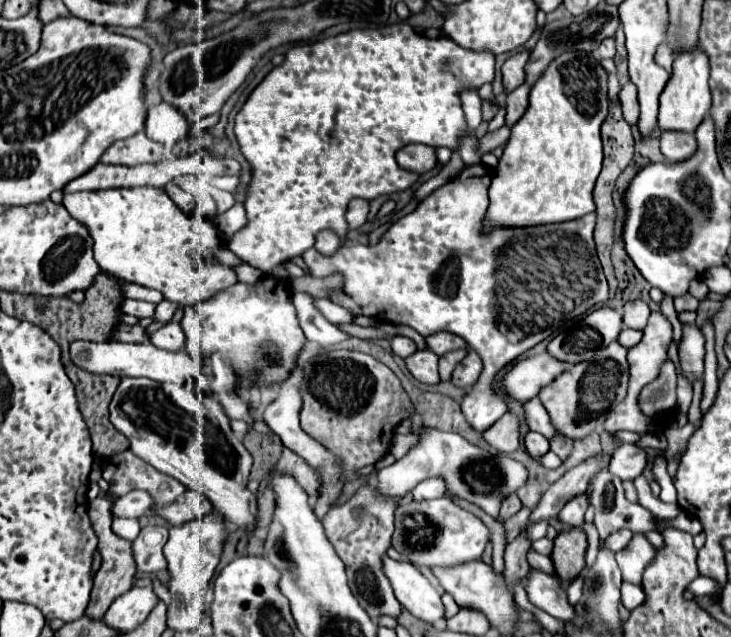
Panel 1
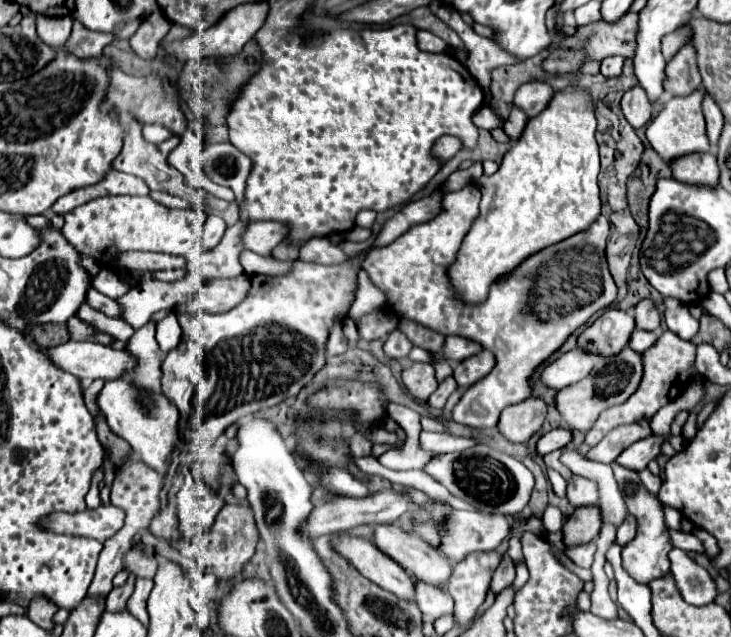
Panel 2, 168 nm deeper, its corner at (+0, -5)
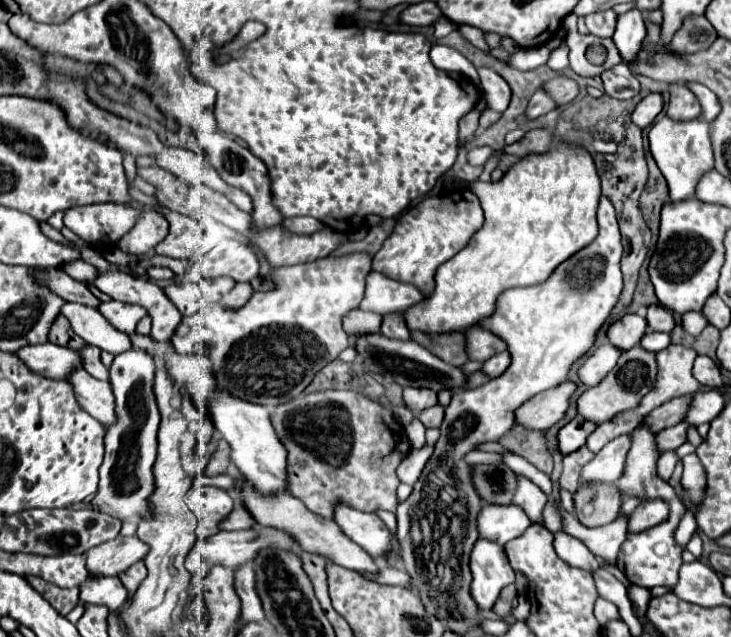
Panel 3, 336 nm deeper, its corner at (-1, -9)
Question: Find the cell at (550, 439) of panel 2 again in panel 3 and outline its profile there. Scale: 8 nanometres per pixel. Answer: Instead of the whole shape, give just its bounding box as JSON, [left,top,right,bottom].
[559,417,597,455]

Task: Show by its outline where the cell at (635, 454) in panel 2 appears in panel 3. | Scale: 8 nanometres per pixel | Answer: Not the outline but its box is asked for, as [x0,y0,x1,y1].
[657,423,691,451]

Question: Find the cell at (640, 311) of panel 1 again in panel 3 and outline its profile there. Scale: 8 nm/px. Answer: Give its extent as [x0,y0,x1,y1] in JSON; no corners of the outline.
[647,305,675,333]

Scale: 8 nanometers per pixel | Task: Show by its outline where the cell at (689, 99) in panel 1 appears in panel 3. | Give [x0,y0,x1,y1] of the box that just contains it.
[649,115,713,201]

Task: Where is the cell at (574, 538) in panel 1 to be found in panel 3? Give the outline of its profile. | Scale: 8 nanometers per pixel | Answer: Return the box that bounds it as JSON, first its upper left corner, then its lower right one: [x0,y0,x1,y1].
[575,483,621,527]

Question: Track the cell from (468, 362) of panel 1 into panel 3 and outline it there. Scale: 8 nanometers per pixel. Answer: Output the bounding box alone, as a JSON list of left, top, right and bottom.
[483,351,511,377]

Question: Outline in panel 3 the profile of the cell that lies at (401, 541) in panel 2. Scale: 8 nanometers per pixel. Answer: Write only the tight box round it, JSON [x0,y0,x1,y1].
[333,503,397,559]

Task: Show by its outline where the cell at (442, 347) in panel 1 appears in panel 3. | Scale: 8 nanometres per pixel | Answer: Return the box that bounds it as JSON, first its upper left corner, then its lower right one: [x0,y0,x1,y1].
[465,327,507,361]

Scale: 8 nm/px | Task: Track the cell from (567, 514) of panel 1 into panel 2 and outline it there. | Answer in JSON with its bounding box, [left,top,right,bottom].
[566,475,598,509]

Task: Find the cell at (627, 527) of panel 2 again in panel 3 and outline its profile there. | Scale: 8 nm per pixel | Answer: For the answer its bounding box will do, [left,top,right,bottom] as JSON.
[629,499,669,531]

